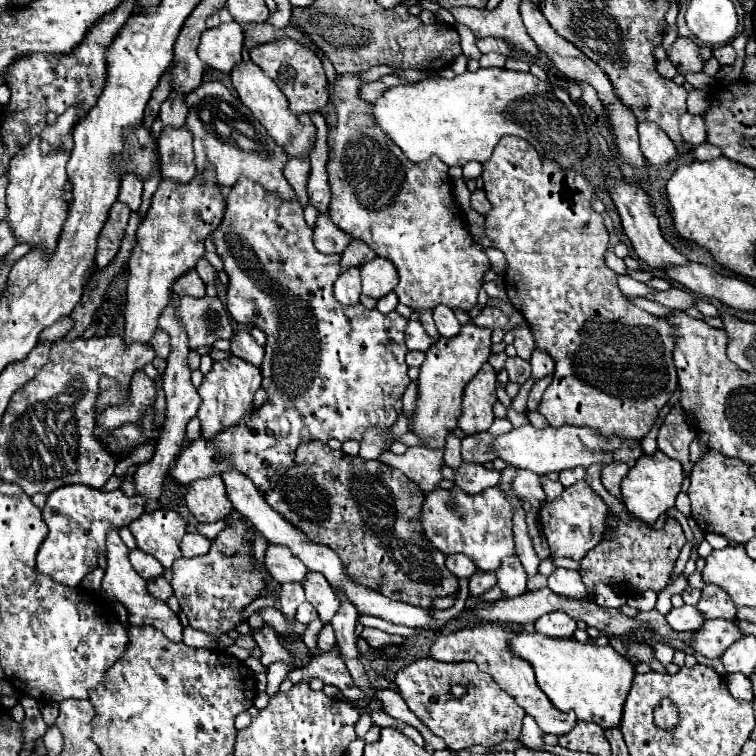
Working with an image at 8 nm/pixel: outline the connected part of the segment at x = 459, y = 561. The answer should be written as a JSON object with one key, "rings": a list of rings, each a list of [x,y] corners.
{"rings":[[[446,556],[446,568],[456,578],[470,578],[478,570],[476,564],[468,556]]]}

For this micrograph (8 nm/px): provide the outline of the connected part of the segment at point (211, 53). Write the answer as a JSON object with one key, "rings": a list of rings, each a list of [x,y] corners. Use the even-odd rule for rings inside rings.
{"rings":[[[238,22],[220,24],[218,28],[206,30],[200,38],[198,56],[208,66],[220,70],[220,72],[232,72],[242,62],[242,46],[244,46],[244,34],[242,26]]]}

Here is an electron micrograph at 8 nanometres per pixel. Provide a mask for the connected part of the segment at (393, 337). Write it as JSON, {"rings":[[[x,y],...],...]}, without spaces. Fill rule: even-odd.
{"rings":[[[238,180],[226,198],[226,214],[212,232],[212,240],[230,278],[228,312],[238,324],[256,326],[266,334],[262,386],[268,392],[268,402],[214,440],[198,438],[186,446],[176,458],[170,476],[178,484],[190,484],[190,480],[222,474],[224,470],[238,470],[250,476],[260,492],[266,492],[294,464],[294,452],[302,442],[328,442],[330,438],[360,442],[372,424],[390,428],[402,412],[402,394],[410,384],[404,362],[408,352],[404,328],[408,320],[398,312],[382,314],[366,310],[362,304],[342,308],[336,302],[332,286],[340,276],[340,254],[322,254],[314,248],[312,228],[302,216],[302,204],[298,200],[282,200],[252,180]]]}

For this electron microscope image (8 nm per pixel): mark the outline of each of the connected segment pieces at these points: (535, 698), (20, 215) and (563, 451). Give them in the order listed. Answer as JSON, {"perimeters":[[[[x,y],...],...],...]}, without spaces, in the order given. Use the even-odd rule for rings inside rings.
{"perimeters":[[[[482,624],[482,626],[474,626],[474,628],[462,628],[454,634],[448,636],[438,636],[436,642],[430,646],[430,658],[440,660],[440,662],[462,662],[462,660],[472,660],[478,664],[478,668],[482,668],[484,672],[490,672],[490,676],[494,676],[494,680],[502,686],[502,690],[506,690],[508,694],[514,696],[514,700],[526,710],[526,714],[530,714],[538,726],[546,732],[546,734],[566,734],[576,726],[576,714],[574,712],[560,712],[558,708],[554,708],[554,704],[550,704],[548,696],[538,688],[536,680],[534,680],[534,670],[530,668],[530,664],[526,664],[524,660],[518,660],[518,656],[514,656],[508,648],[508,638],[512,636],[510,628],[498,626],[498,624]]],[[[76,104],[68,108],[64,114],[56,118],[54,124],[48,124],[42,134],[26,148],[22,148],[12,160],[8,168],[10,184],[6,188],[6,204],[8,204],[8,222],[18,236],[18,242],[28,242],[30,246],[40,246],[46,244],[46,250],[52,252],[56,248],[58,234],[62,230],[62,224],[68,216],[68,202],[64,200],[64,186],[68,184],[68,174],[66,174],[66,162],[70,158],[70,152],[64,148],[64,138],[72,132],[74,124],[78,122],[82,112],[82,106]],[[46,140],[50,142],[52,150],[48,154],[42,154],[40,142]]],[[[532,424],[512,428],[508,434],[494,438],[492,444],[488,446],[488,452],[494,452],[496,458],[502,458],[504,462],[508,462],[514,468],[524,468],[524,470],[536,472],[540,476],[550,474],[550,472],[562,472],[562,470],[576,468],[576,466],[588,468],[590,464],[596,464],[596,462],[610,464],[614,460],[624,460],[624,464],[634,466],[634,462],[642,456],[642,448],[638,442],[622,442],[620,438],[604,440],[602,436],[598,436],[598,432],[594,432],[590,428],[576,428],[576,426],[552,428],[552,426],[548,426],[544,430],[538,430]]]]}

